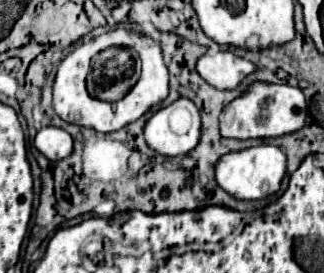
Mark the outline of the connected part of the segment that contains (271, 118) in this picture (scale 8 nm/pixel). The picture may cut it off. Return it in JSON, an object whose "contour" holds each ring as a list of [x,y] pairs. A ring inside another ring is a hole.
{"contour":[[[255,82],[249,90],[233,100],[221,112],[221,136],[237,138],[237,140],[257,140],[257,138],[277,138],[291,132],[297,132],[305,126],[307,120],[307,102],[301,88],[293,88],[287,84],[263,84]]]}

